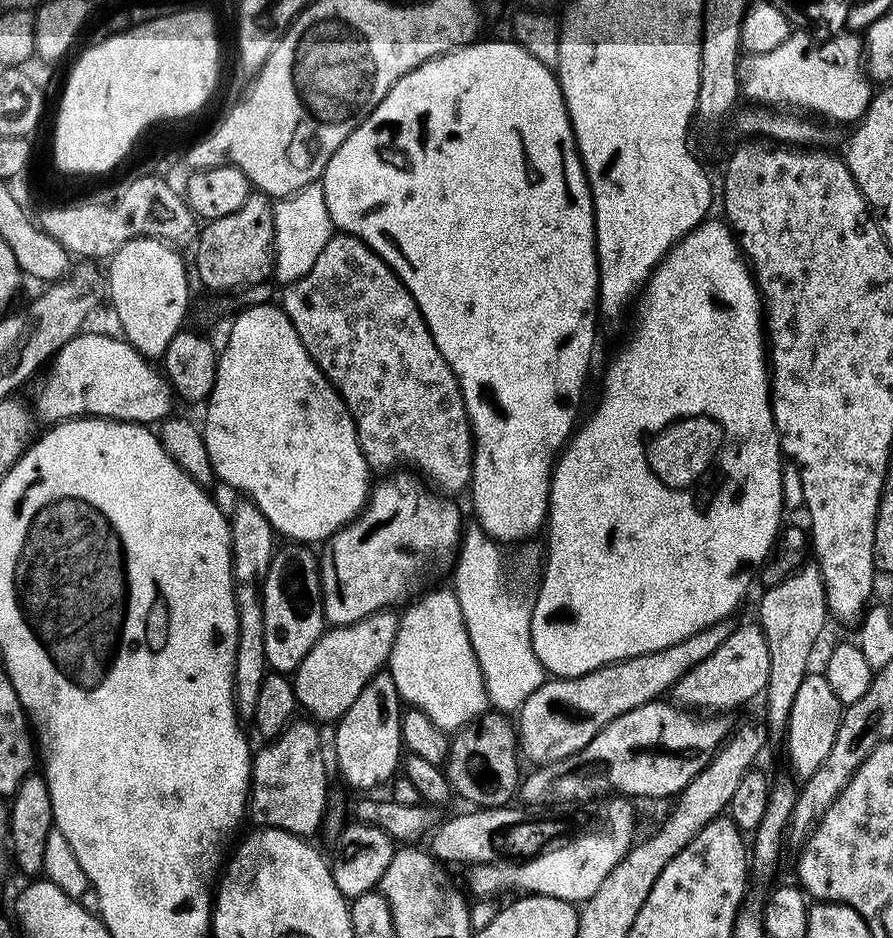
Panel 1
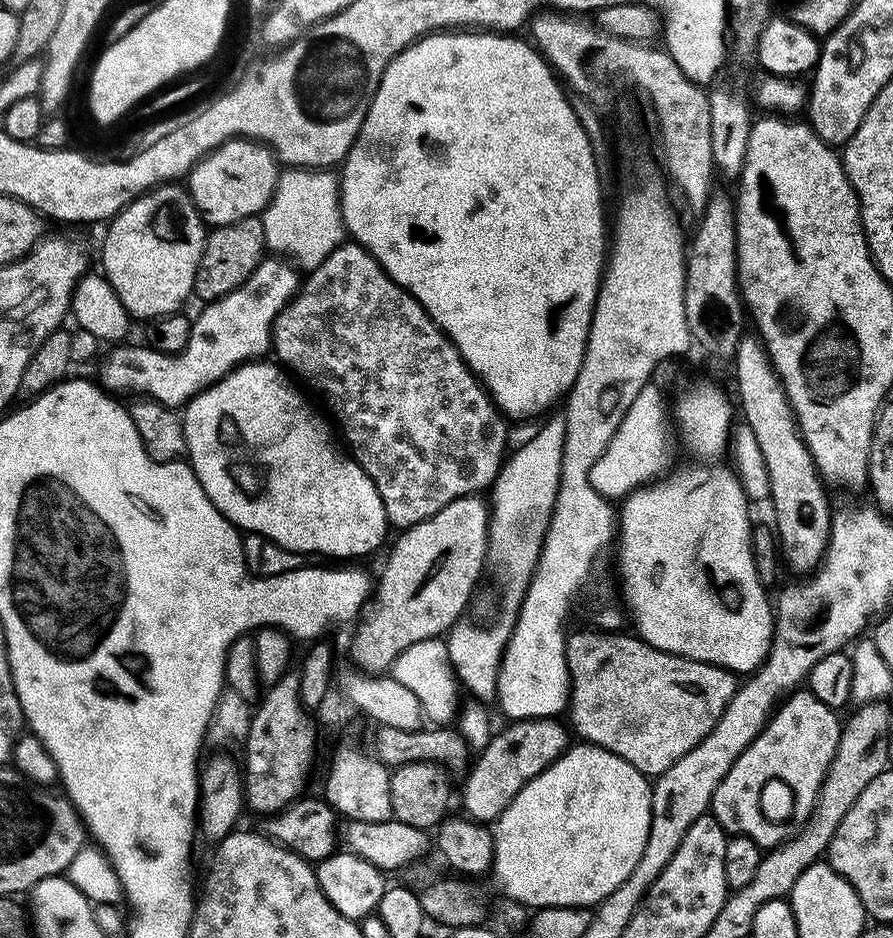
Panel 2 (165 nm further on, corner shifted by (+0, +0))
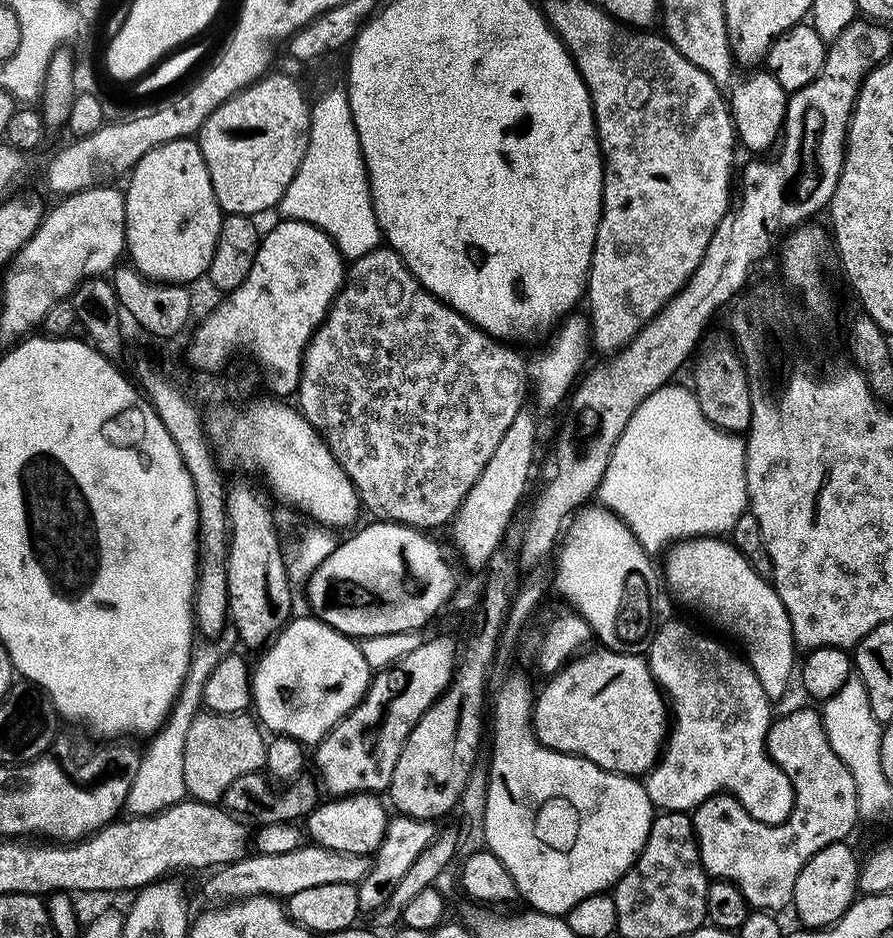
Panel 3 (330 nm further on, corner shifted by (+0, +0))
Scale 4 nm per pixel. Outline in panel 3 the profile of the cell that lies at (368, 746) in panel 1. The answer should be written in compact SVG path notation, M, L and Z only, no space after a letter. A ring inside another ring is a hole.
M360 792L356 796L329 799L327 801L329 804L321 803L306 818L306 832L311 843L346 854L368 856L375 853L383 842L384 832L387 830L390 819L389 809L385 801L380 799L379 795Z

